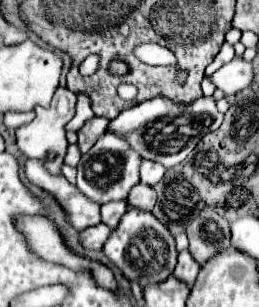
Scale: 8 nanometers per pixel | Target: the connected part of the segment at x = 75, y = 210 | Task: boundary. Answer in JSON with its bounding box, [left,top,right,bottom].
[26,160,100,230]

